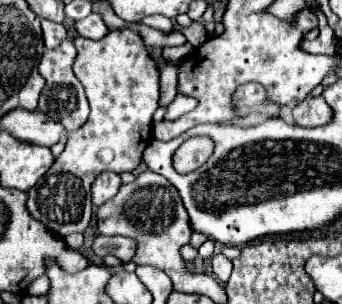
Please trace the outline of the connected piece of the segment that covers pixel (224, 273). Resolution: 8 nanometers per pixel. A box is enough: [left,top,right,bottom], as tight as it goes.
[211,254,231,286]

